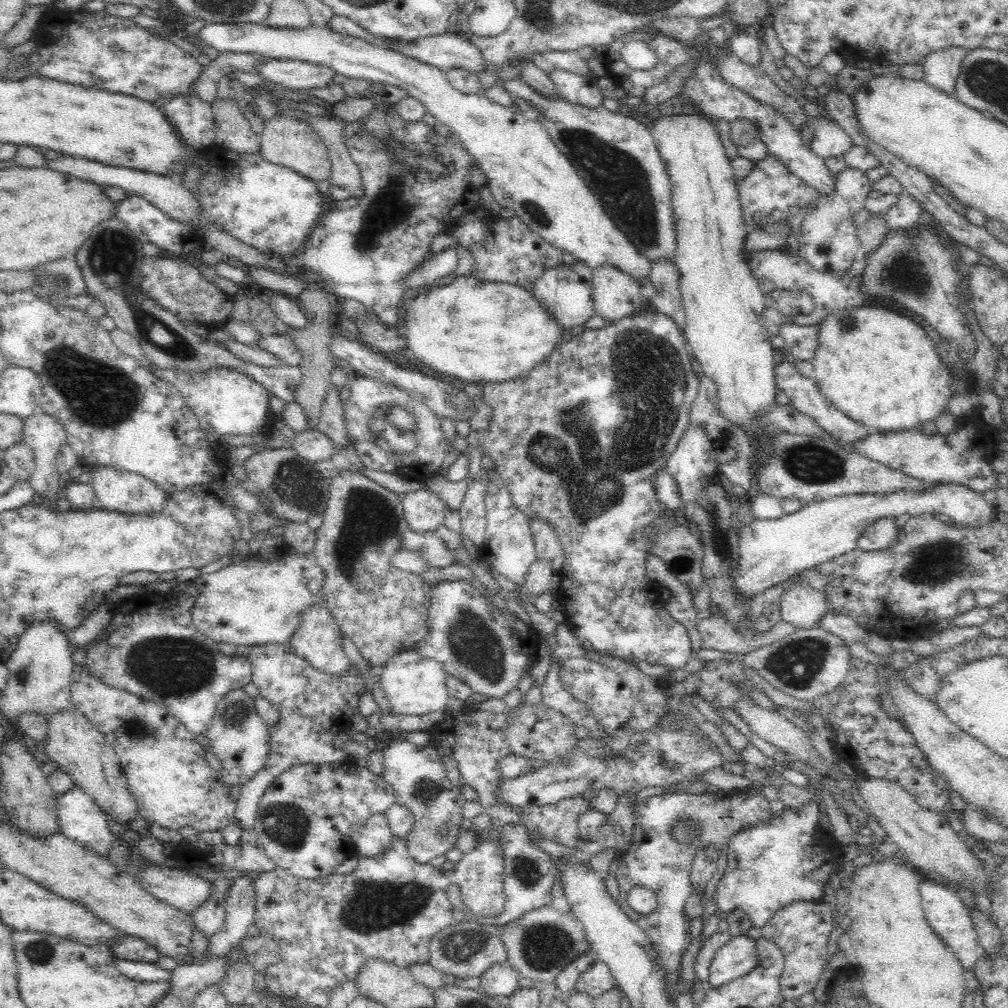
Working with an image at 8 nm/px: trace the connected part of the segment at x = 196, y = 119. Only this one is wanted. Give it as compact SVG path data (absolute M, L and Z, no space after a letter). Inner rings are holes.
M176 95L164 103L161 110L190 150L199 151L215 143L215 116L210 103L196 95Z

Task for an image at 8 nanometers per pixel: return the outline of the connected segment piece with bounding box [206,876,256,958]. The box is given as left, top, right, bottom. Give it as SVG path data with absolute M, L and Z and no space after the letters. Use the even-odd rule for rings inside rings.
M236 878L225 899L225 921L222 928L208 939L206 958L228 955L239 946L247 935L248 926L253 924L256 893L250 878Z

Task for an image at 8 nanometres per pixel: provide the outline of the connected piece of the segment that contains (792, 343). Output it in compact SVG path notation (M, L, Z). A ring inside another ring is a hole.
M786 319L779 332L784 338L783 353L793 354L798 361L813 361L818 344L819 324L798 326Z

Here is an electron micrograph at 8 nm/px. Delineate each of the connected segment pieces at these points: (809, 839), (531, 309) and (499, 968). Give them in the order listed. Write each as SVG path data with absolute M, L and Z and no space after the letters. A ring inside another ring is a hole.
M813 799L798 810L786 808L780 815L772 815L770 822L766 824L738 830L729 841L728 865L712 897L716 910L721 915L727 915L734 909L743 910L750 917L754 927L764 926L776 910L790 904L792 900L822 900L828 876L844 870L837 867L837 860L841 858L841 844L834 836L821 831L818 825L818 804Z
M453 276L437 283L432 290L418 294L403 303L405 325L403 334L412 357L434 371L454 377L460 384L497 383L518 380L528 376L534 368L544 364L556 347L568 341L572 331L567 332L556 319L544 309L532 291L508 283L480 282L470 276Z
M508 961L492 964L479 977L479 990L489 997L509 997L519 989L519 974L508 964Z

